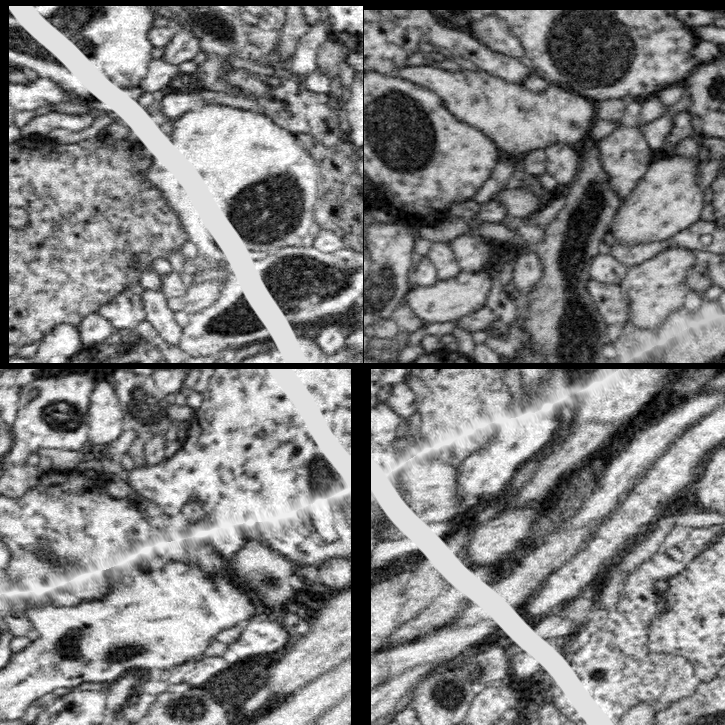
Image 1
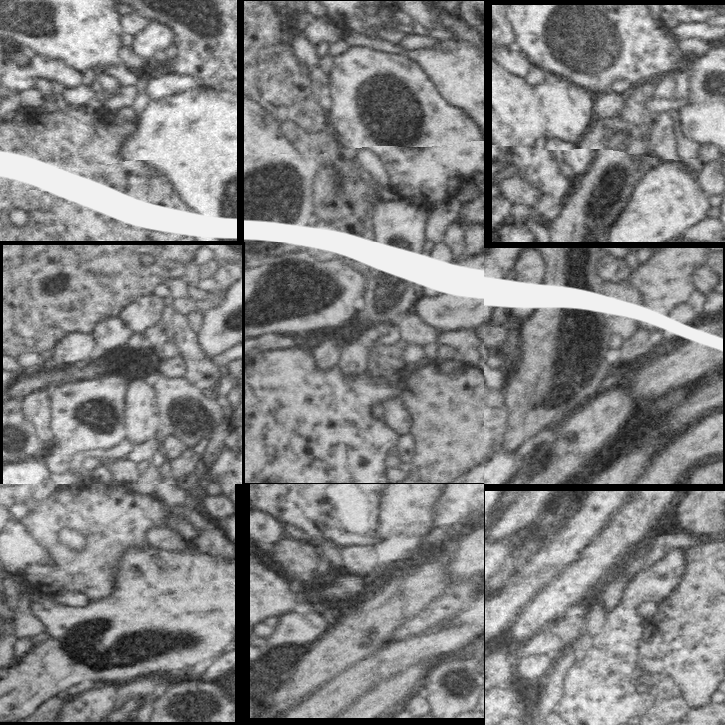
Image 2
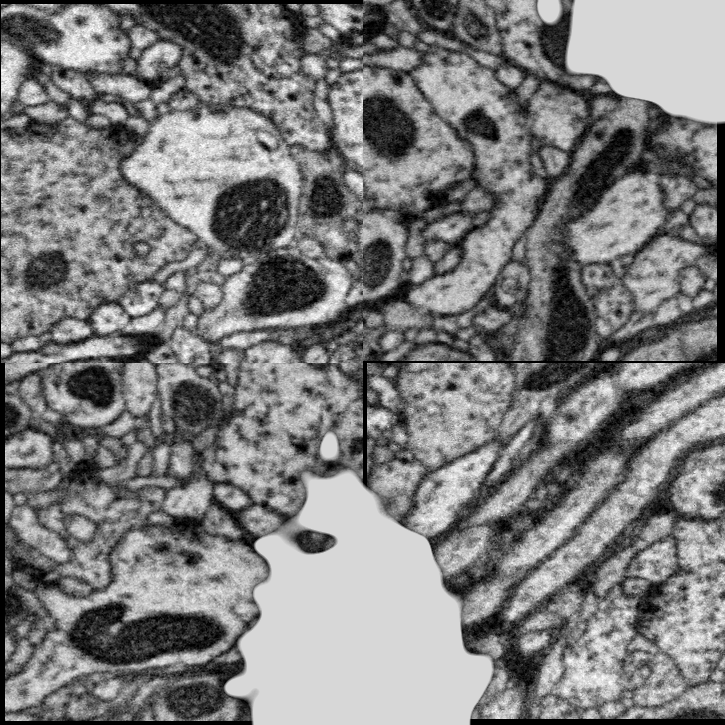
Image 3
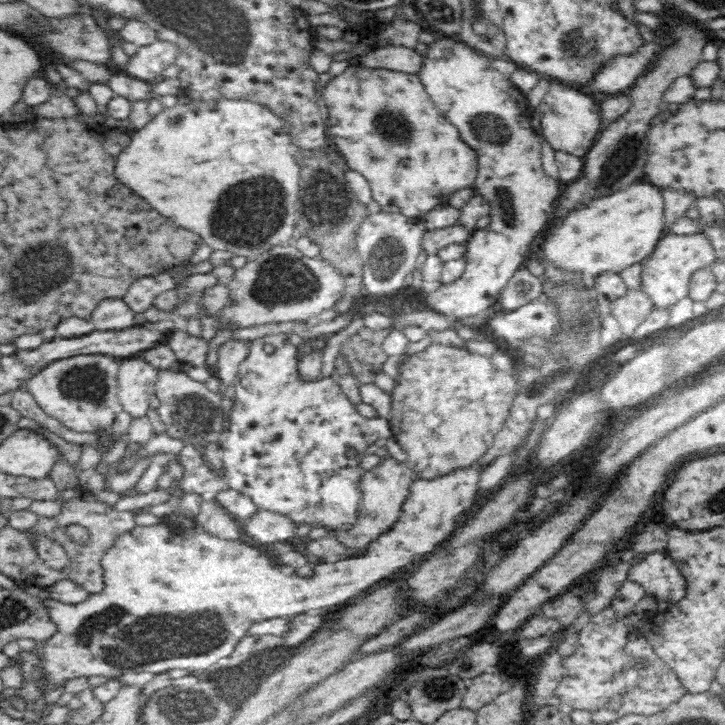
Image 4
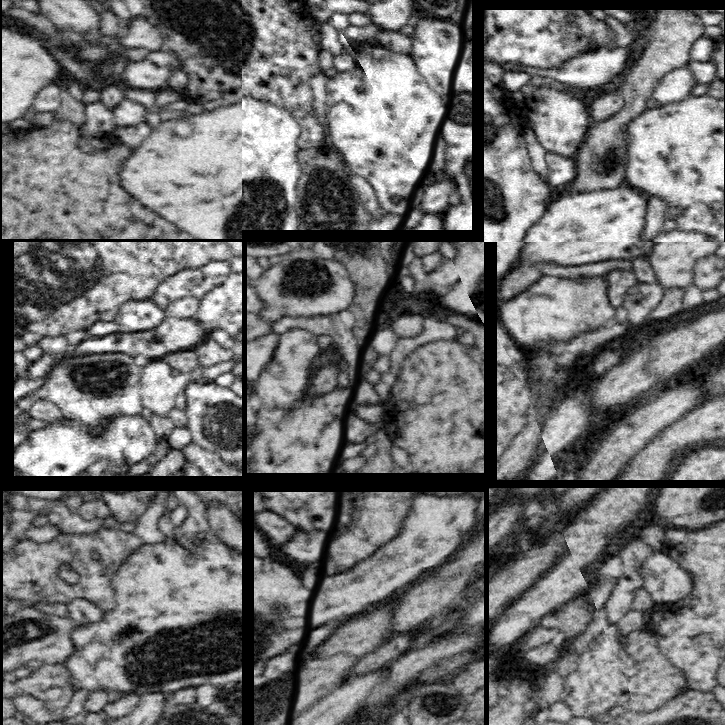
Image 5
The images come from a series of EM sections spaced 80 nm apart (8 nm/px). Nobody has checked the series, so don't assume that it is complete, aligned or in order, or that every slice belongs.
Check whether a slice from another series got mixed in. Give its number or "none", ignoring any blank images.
none

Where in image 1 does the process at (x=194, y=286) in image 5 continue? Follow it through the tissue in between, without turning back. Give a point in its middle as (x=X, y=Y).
(x=125, y=311)

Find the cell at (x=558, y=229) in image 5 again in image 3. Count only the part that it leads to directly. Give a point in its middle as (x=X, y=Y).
(x=634, y=209)

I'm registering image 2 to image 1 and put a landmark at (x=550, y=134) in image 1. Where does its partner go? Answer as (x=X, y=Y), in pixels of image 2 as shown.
(x=545, y=123)

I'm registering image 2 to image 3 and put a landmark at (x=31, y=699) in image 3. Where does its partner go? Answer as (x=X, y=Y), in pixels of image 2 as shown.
(x=27, y=707)

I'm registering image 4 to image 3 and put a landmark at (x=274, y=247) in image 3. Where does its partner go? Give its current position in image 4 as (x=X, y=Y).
(x=273, y=244)

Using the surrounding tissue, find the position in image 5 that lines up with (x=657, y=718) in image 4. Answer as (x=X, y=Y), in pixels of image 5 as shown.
(x=656, y=713)

